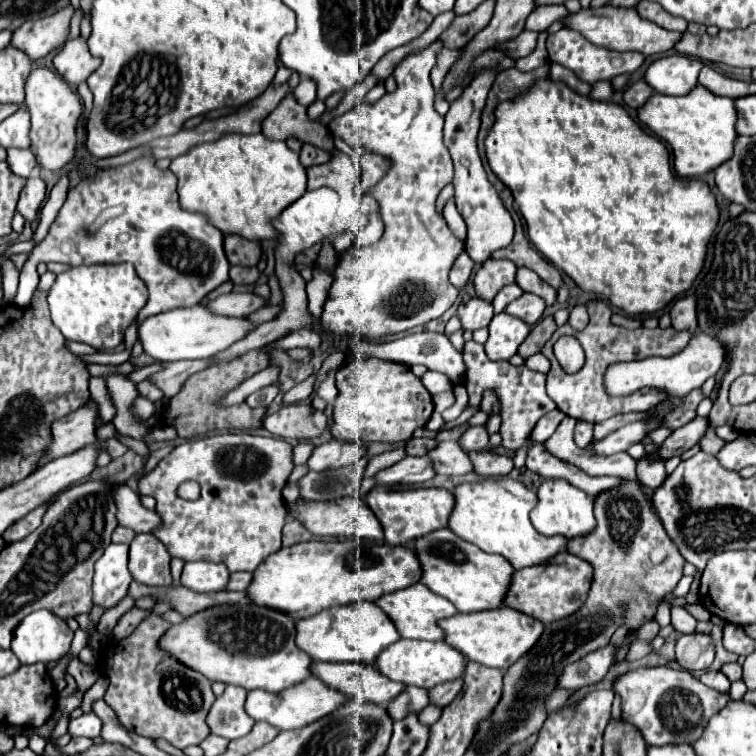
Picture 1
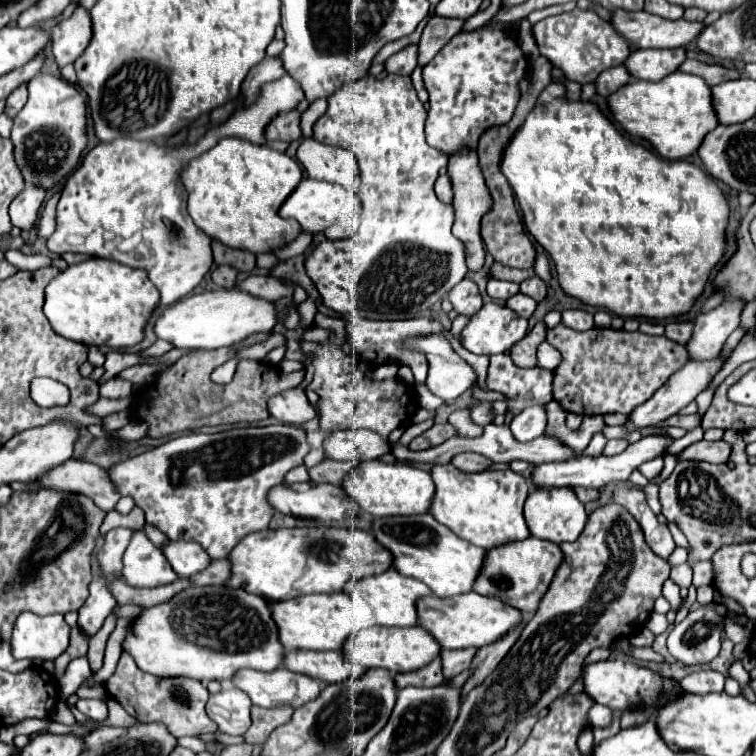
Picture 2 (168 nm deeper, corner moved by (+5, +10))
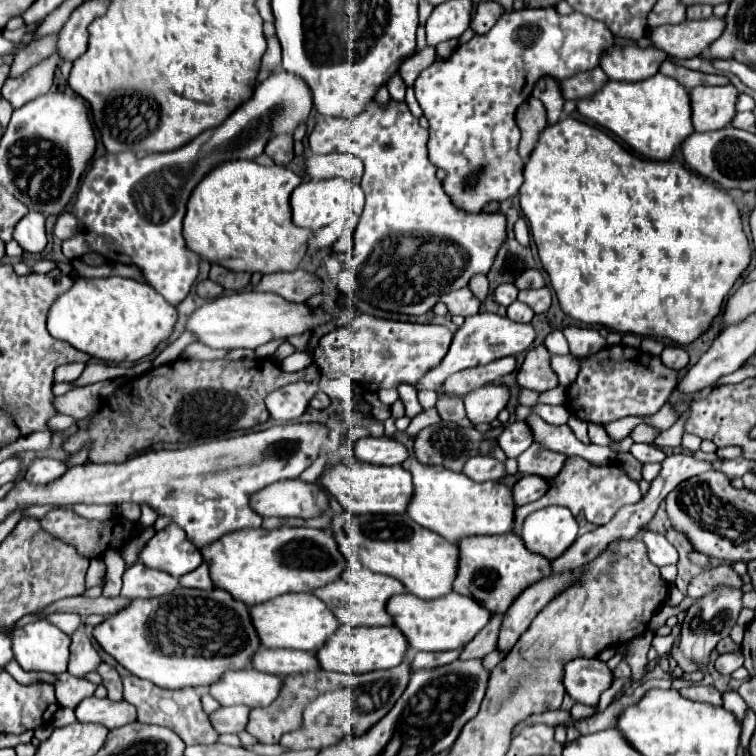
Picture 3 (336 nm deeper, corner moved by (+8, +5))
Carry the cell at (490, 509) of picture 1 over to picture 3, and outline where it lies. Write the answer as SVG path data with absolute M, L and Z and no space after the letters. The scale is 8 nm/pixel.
M414 456L402 462L402 468L412 474L414 494L406 514L420 526L440 534L448 542L456 542L470 534L506 534L514 524L512 492L502 482L472 482L464 474L456 474L444 466L426 466Z

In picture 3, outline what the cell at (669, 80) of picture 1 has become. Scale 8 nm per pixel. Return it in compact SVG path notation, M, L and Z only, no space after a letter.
M614 44L612 50L606 50L604 58L600 58L600 68L610 80L640 82L654 76L666 58L668 56L658 48Z

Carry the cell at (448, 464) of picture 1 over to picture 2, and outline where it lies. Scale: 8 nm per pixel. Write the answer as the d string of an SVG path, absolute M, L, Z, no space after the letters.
M459 453L451 459L451 463L461 469L461 471L469 471L469 473L475 473L475 471L483 471L487 467L493 465L493 461L489 461L487 457L479 455L479 453Z

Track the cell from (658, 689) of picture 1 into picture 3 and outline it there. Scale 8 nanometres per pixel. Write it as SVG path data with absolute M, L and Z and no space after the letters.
M574 658L564 664L562 684L576 702L598 704L600 694L612 684L612 672L598 658Z

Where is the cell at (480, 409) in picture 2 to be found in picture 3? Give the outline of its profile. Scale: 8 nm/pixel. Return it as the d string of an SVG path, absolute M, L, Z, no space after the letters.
M484 384L464 396L466 416L472 424L492 422L506 408L510 400L510 390L504 384Z

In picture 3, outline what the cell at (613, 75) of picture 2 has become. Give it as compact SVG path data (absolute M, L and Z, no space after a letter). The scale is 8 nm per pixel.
M602 68L558 80L562 98L566 98L566 100L582 100L582 98L590 96L592 92L596 92L604 82L608 82L608 76L602 72Z

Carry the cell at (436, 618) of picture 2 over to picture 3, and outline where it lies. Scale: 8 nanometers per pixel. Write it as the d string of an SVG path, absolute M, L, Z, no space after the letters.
M408 592L396 594L388 600L386 610L392 616L396 628L400 628L402 634L406 636L408 646L414 652L418 650L444 652L444 650L464 648L488 624L492 616L476 600L468 596L460 596L456 592L450 592L444 598L436 598L436 600L422 600Z

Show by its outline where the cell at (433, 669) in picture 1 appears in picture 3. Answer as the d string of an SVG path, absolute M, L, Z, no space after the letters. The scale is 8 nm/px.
M342 624L320 650L316 656L320 658L320 668L330 672L344 672L344 674L366 674L372 670L394 668L398 666L408 654L408 642L404 634L396 626L346 626Z

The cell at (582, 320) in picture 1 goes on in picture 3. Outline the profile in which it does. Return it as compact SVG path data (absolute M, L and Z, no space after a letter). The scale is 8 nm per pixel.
M568 326L564 330L564 336L570 344L570 354L576 358L584 358L588 354L596 354L606 346L606 340L598 334L598 330L592 328L576 328Z

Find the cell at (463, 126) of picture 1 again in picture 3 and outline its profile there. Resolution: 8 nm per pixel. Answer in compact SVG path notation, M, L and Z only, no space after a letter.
M482 274L474 276L474 278L470 280L468 288L472 290L472 294L476 294L476 298L478 298L480 302L484 302L484 300L488 298L488 294L490 294L490 286L488 286L488 278L486 278L486 276L482 276Z

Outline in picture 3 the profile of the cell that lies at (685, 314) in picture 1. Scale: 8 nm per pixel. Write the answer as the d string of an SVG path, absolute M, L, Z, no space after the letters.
M680 346L664 348L660 360L664 360L664 366L668 366L672 370L682 370L688 366L688 354Z

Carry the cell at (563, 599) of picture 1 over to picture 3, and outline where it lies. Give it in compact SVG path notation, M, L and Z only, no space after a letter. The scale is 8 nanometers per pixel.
M510 532L502 536L472 534L472 538L460 538L460 542L456 542L456 548L460 554L460 566L452 590L474 598L488 612L504 614L510 604L522 594L522 590L550 576L550 562L538 554L528 552L522 538Z

